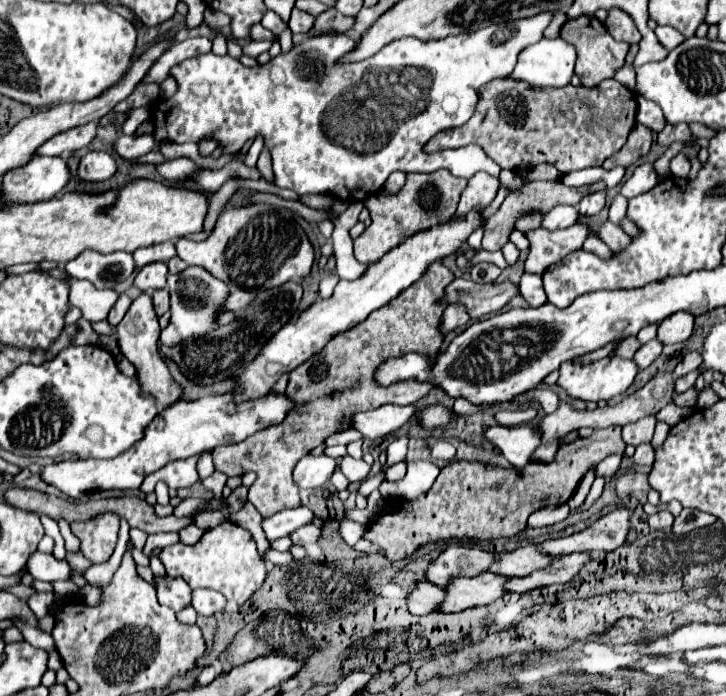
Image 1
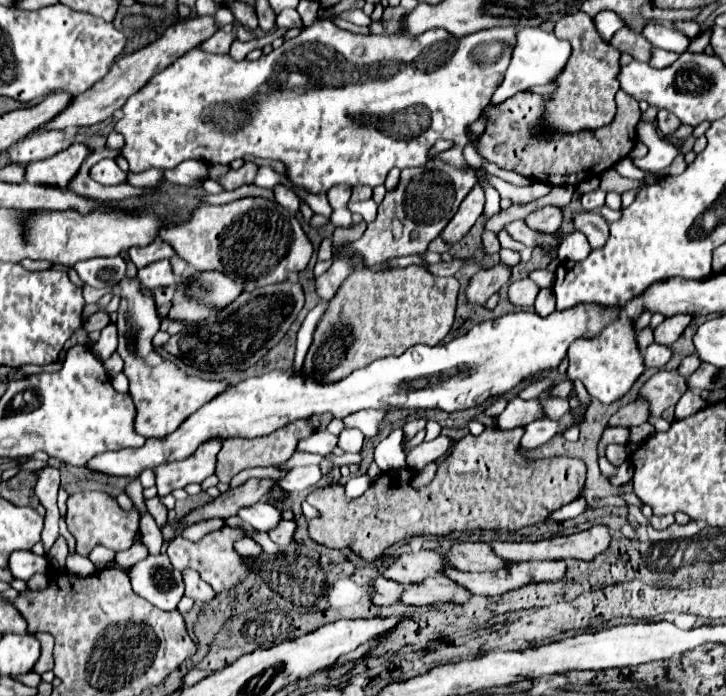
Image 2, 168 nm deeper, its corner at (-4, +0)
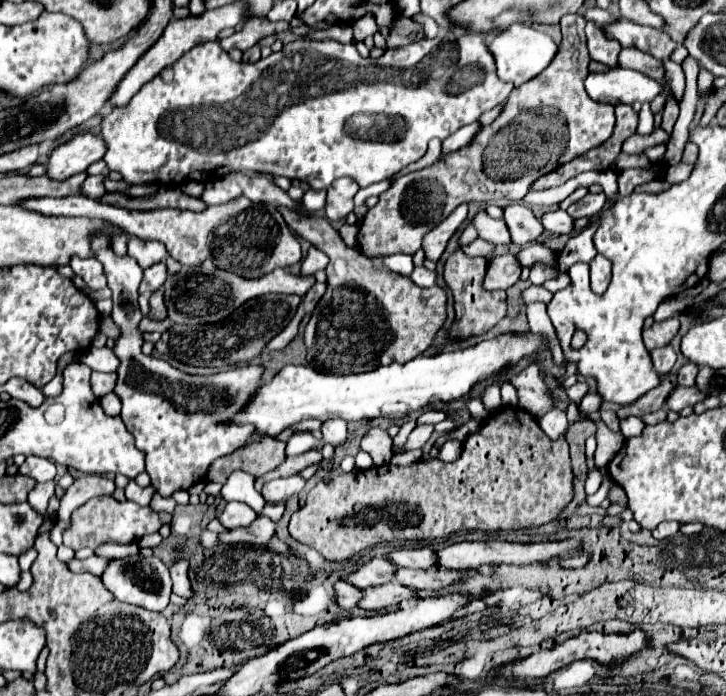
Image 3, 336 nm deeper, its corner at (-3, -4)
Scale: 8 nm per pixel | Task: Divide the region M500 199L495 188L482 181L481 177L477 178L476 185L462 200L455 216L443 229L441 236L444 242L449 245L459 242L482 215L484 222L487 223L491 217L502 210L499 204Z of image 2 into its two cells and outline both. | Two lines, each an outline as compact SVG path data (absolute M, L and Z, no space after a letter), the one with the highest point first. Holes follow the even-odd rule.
M481 177L477 178L477 182L481 187L486 191L486 199L485 199L485 207L483 211L483 220L485 223L491 219L495 214L499 213L501 206L500 202L500 195L495 191L495 188L492 188L490 184L482 181Z
M477 182L462 200L453 219L443 229L441 236L445 243L453 245L466 236L477 219L483 215L485 199L486 191Z

